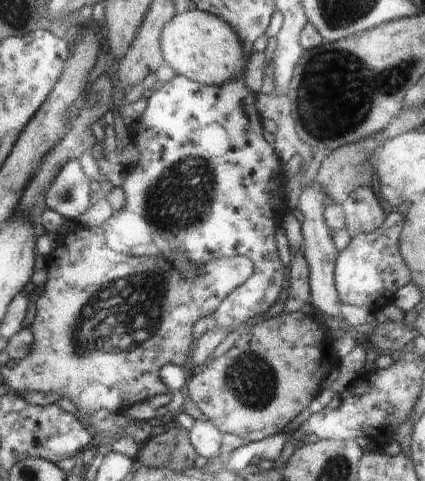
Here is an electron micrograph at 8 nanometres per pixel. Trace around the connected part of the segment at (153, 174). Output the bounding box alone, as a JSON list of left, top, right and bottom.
[103,74,289,332]

